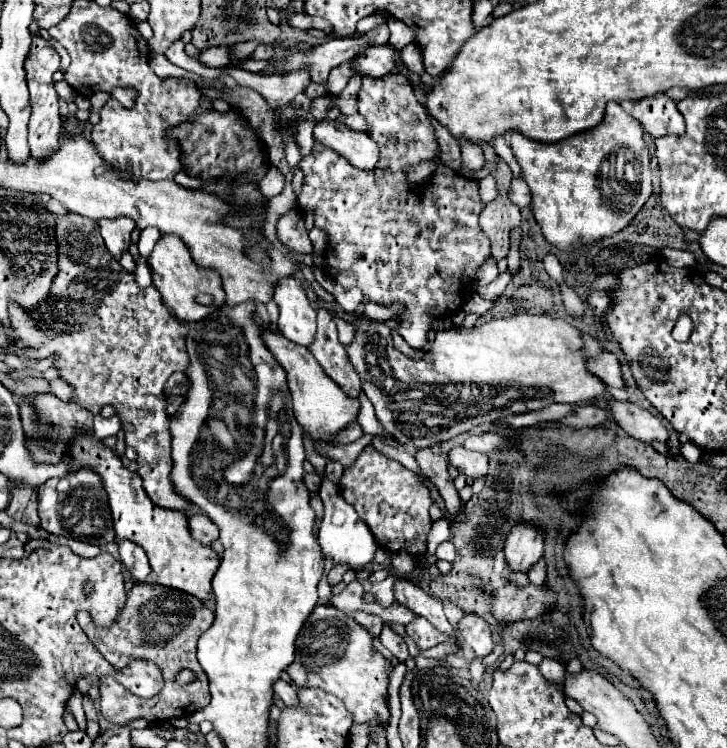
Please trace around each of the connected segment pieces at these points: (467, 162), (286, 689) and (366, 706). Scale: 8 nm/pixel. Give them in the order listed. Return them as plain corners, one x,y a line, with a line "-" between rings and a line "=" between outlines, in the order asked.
464,140
464,142
460,144
460,148
462,148
462,164
464,164
466,168
470,168
470,170
474,170
474,172
478,172
478,170
484,168
486,160
484,160
484,154
482,154
482,148
480,148
480,146
=
284,680
274,682
274,694
286,704
286,706
296,706
298,698
296,698
296,686
290,686
=
316,606
306,618
298,638
296,638
296,660
286,668
290,674
292,682
298,688
322,688
328,694
338,696
344,700
346,708
354,716
354,724
368,724
370,730
374,732
380,728
380,722
388,724
390,710
386,704
386,694
388,694
388,674
390,674
390,662
374,648
372,636
368,634
366,628
362,628
358,622
354,622
346,612
334,608
334,606

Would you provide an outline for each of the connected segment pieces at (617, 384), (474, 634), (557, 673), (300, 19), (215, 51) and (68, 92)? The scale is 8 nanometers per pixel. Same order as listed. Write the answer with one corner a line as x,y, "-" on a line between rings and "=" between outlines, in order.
604,352
604,354
590,356
590,358
586,358
586,368
594,376
598,376
604,384
614,386
614,388
624,388
622,374
620,374
620,362
614,354
=
466,614
458,624
458,632
462,634
464,642
476,652
478,658
486,658
494,650
492,630
484,618
476,614
=
544,658
538,668
540,668
540,672
542,672
548,680
556,680
556,682
562,682
562,680
564,680
564,666
560,666
560,662
556,662
556,660
=
294,14
294,16
288,18
288,24
294,26
294,28
300,28
300,30
310,30
310,28
314,28
314,22
316,22
316,18
310,18
310,16
306,16
306,14
=
213,46
202,51
200,62
208,68
224,68
230,64
232,46
=
58,80
58,82
54,82
54,88
56,88
56,94
58,94
58,98
62,98
64,102
74,102
74,98
76,98
76,92
64,82
64,80

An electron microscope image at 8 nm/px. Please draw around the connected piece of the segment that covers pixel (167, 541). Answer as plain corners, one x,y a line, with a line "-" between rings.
92,434
78,436
70,444
68,464
78,468
92,468
102,478
110,500
116,536
120,540
132,540
146,550
158,584
182,590
198,598
200,602
208,602
212,598
212,578
220,564
220,556
210,546
192,538
186,512
162,510
160,506
154,506
154,502
150,502
150,498
146,498
146,492
142,490
142,478
136,472
124,468
120,458
100,442
102,440

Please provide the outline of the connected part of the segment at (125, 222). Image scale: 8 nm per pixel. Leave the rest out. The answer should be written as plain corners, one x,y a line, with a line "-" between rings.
120,216
120,218
114,218
114,220
102,218
102,220
98,220
98,226
100,226
102,238
106,242
106,248
114,258
118,258
124,250
128,250
130,234
136,228
134,220
130,220
126,216

